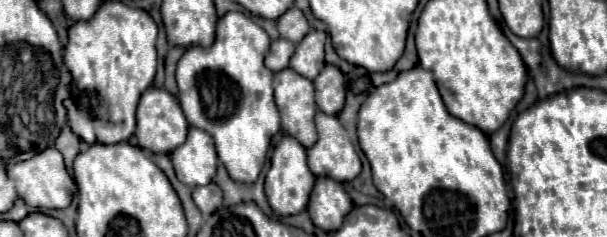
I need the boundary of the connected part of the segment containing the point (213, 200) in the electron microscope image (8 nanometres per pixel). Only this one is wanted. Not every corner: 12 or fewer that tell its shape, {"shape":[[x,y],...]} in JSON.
{"shape":[[214,182],[194,188],[192,198],[202,214],[222,206],[222,190]]}

